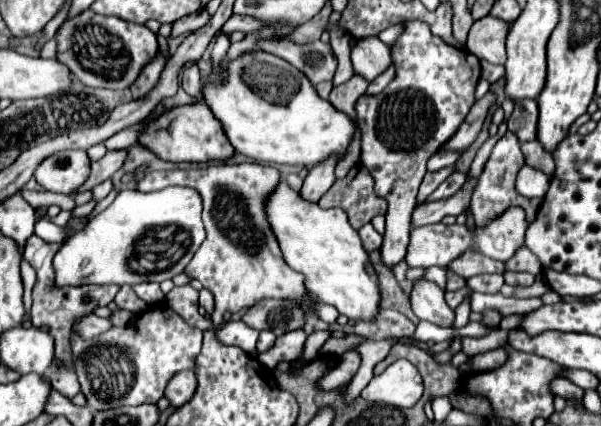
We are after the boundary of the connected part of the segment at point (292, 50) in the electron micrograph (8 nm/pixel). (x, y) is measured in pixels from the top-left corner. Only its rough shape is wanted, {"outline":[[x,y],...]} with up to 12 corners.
{"outline":[[321,40],[257,46],[293,64],[311,84],[333,80],[337,58]]}

